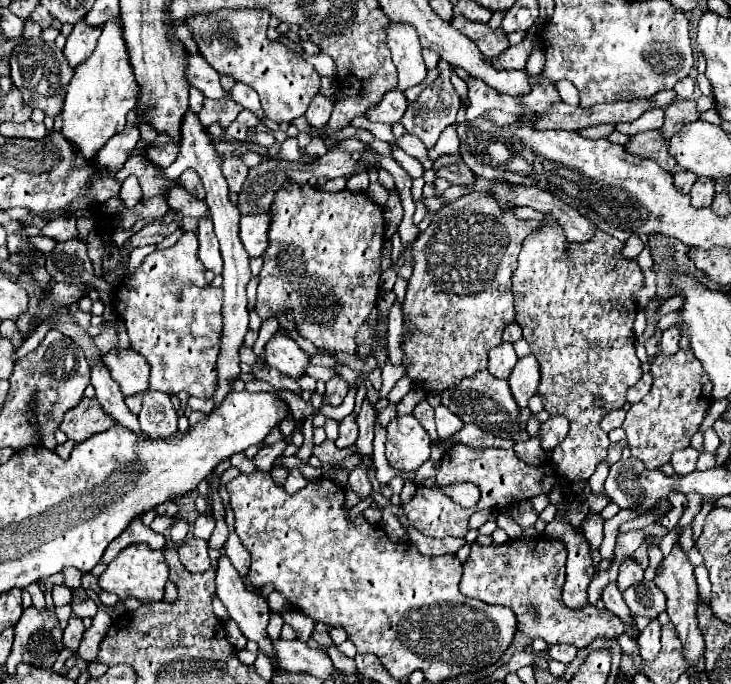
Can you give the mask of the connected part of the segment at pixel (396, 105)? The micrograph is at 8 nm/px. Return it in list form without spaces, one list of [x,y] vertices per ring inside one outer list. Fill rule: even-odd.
[[[389,90],[379,104],[367,110],[365,118],[369,122],[383,122],[383,124],[395,124],[401,120],[401,116],[407,110],[407,100],[401,90]]]

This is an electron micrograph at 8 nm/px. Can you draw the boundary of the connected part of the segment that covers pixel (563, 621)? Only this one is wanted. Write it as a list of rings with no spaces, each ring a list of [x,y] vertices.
[[[521,540],[501,546],[471,544],[469,560],[463,564],[461,592],[487,604],[507,606],[517,616],[517,630],[529,638],[543,638],[549,644],[569,642],[577,648],[587,646],[597,636],[623,634],[623,622],[608,610],[587,604],[582,609],[569,610],[561,602],[565,582],[567,550],[559,540]]]

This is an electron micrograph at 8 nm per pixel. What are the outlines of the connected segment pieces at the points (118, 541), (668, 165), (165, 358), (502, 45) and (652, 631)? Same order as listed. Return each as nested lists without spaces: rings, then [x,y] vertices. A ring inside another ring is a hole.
[[[139,516],[139,518],[133,518],[133,522],[127,526],[127,530],[123,530],[123,534],[119,534],[119,538],[115,538],[115,540],[107,546],[107,550],[105,550],[105,554],[103,554],[103,562],[109,564],[109,562],[119,554],[119,550],[123,550],[125,546],[135,544],[135,542],[145,542],[145,544],[149,544],[153,550],[165,548],[165,536],[153,532],[151,526],[145,526],[143,520],[141,520],[141,516]]]
[[[647,130],[647,132],[635,134],[625,148],[631,154],[655,160],[667,172],[671,172],[677,164],[675,158],[671,158],[671,154],[669,154],[669,142],[663,142],[659,130]]]
[[[184,231],[177,243],[167,250],[151,252],[143,264],[137,268],[135,276],[121,284],[121,291],[114,293],[114,307],[119,316],[125,320],[127,334],[131,340],[131,348],[145,356],[151,366],[149,374],[149,390],[159,390],[165,394],[187,392],[189,396],[197,396],[209,400],[215,392],[217,378],[217,354],[219,354],[219,330],[221,330],[221,288],[215,288],[205,278],[205,266],[197,256],[199,242],[193,231]]]
[[[455,16],[451,20],[451,26],[455,26],[459,32],[463,32],[465,36],[469,36],[483,54],[487,54],[489,58],[497,58],[499,54],[503,54],[503,50],[509,48],[509,40],[507,40],[507,32],[499,26],[499,28],[491,28],[485,22],[473,22],[465,16]]]
[[[653,620],[645,630],[641,630],[637,642],[641,646],[643,660],[653,662],[655,654],[659,654],[659,650],[661,650],[661,626],[659,626],[659,622]]]

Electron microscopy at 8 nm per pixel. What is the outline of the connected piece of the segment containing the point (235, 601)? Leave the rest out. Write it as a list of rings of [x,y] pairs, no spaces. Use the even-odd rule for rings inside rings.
[[[223,554],[219,556],[217,560],[217,596],[219,600],[225,604],[229,616],[239,624],[239,630],[245,634],[247,640],[255,640],[259,644],[259,650],[265,652],[269,658],[273,658],[273,646],[271,646],[271,640],[267,638],[267,622],[269,622],[269,606],[267,606],[267,600],[265,598],[259,598],[255,596],[253,592],[249,592],[239,576],[239,572],[235,570],[235,566],[231,564],[231,560]]]

